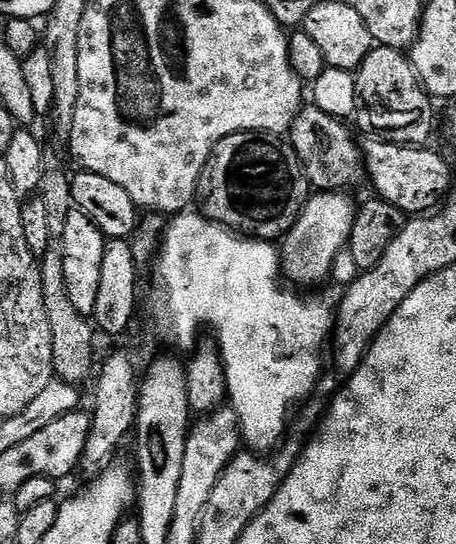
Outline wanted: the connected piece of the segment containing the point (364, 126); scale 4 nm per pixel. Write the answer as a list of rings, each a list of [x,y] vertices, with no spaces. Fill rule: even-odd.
[[[375,45],[354,74],[357,129],[402,146],[426,146],[434,134],[434,106],[403,51]]]

